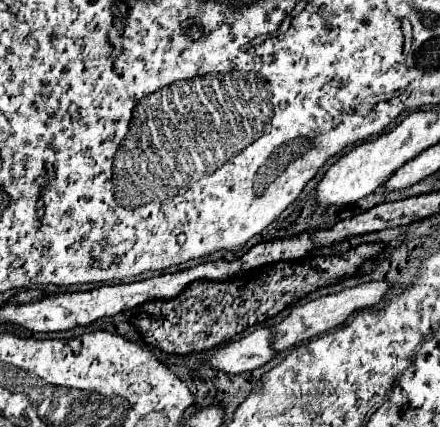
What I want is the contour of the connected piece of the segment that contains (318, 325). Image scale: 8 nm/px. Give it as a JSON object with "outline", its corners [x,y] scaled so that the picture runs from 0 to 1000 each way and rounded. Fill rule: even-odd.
{"outline":[[[843,658],[843,663],[825,663],[825,667],[811,667],[811,672],[798,672],[798,677],[780,677],[775,686],[761,686],[761,691],[743,691],[743,696],[725,696],[725,700],[702,705],[702,710],[689,710],[689,714],[670,714],[661,724],[661,733],[643,752],[634,752],[630,761],[616,766],[620,822],[661,817],[661,813],[680,808],[684,799],[711,794],[720,785],[743,780],[748,770],[761,770],[766,761],[784,756],[784,747],[798,733],[807,733],[807,728],[816,728],[825,719],[843,719],[843,714],[861,710],[861,700],[870,700],[870,691],[884,677],[889,672],[875,658]]]}

